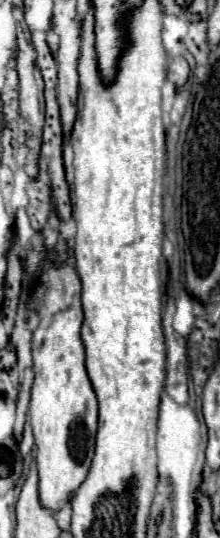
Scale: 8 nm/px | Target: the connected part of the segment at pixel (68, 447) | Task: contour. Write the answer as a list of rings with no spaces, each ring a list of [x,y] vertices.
[[[58,235],[58,243],[50,251],[56,253],[56,257],[52,259],[52,267],[42,275],[40,323],[32,333],[32,369],[36,379],[32,385],[30,415],[36,439],[40,503],[48,509],[56,509],[56,503],[76,491],[88,475],[98,427],[98,401],[88,373],[84,371],[84,345],[80,343],[80,327],[84,321],[80,277],[78,271],[68,265],[70,253],[62,235]]]

